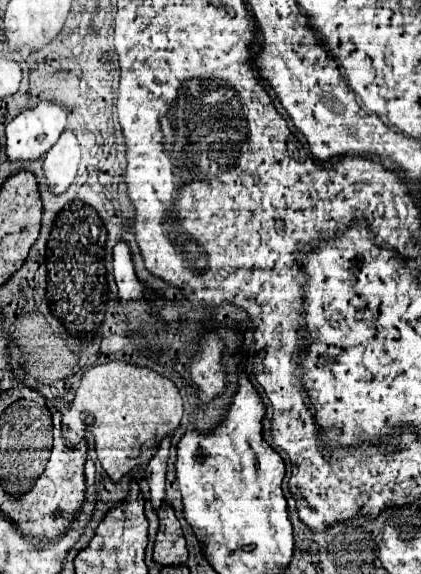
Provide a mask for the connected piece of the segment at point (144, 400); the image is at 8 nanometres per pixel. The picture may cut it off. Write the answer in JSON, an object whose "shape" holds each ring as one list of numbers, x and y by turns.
{"shape":[[111,360,83,374,71,406,61,412,65,444,73,446,91,434,103,470,117,482,131,468,151,460,159,438,173,434,183,416,183,400,177,386,155,370,125,360]]}

